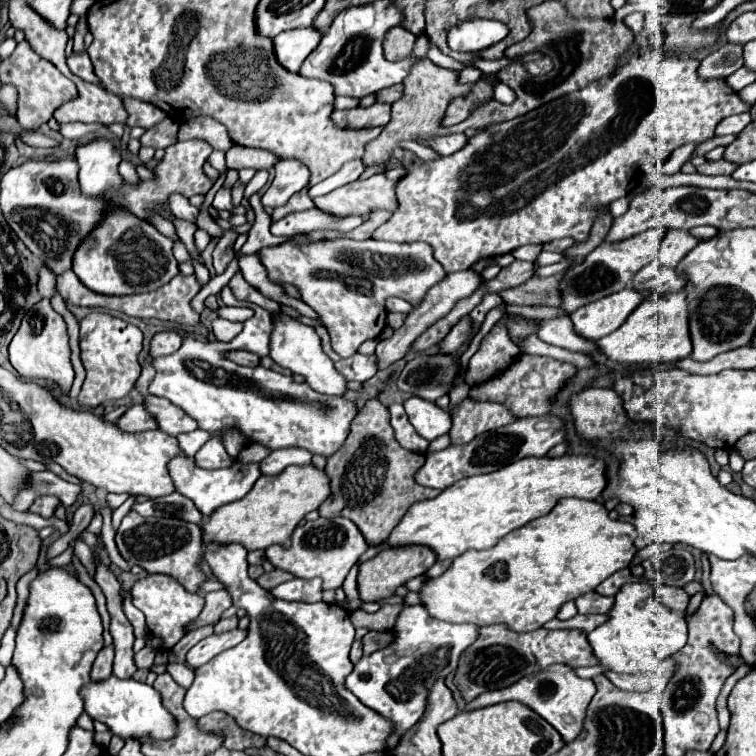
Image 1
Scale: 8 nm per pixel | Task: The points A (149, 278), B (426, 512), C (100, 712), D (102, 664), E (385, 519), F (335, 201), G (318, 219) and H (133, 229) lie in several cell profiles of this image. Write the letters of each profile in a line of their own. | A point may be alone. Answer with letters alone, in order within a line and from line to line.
A H
B
C
D
E
F
G

